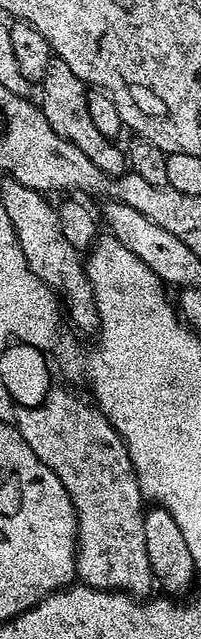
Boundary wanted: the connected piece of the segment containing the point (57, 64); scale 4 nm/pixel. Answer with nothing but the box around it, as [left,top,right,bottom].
[39,58,127,177]

